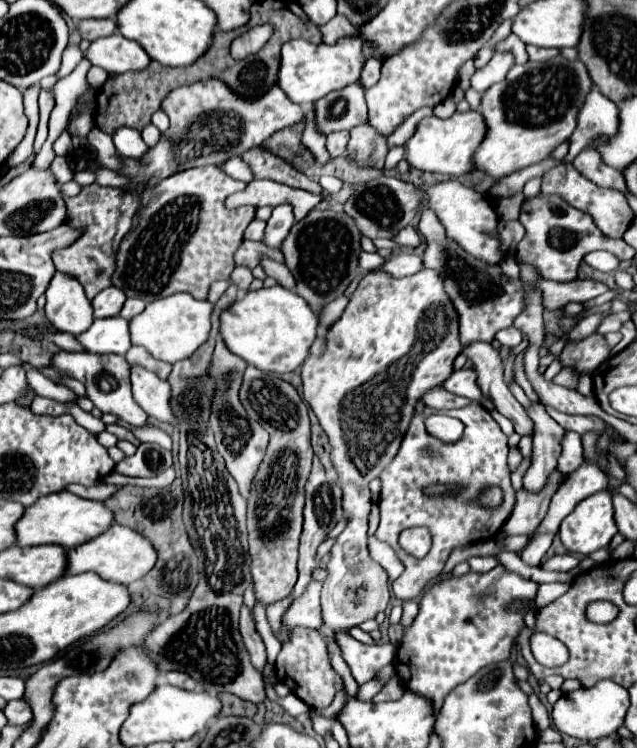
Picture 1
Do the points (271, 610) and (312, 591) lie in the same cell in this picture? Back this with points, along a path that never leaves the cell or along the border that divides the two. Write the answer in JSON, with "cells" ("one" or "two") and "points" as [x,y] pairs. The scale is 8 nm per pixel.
{"cells":"two","points":[[272,631],[279,631],[279,627],[283,623],[281,621],[283,613],[289,609],[289,605],[293,602],[295,596]]}

